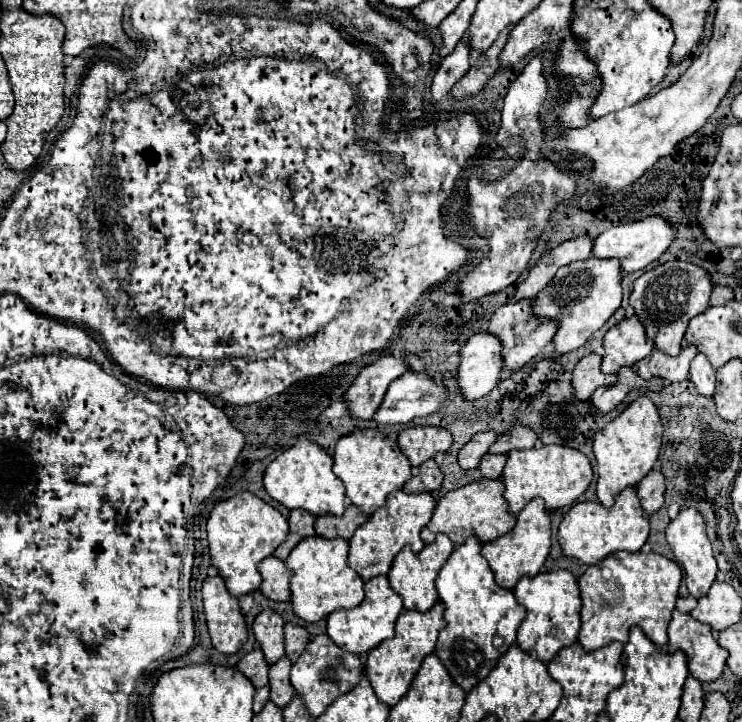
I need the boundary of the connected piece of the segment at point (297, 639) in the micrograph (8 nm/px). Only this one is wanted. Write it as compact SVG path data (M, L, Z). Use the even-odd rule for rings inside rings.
M288 623L288 625L284 625L284 643L286 643L284 645L286 655L290 657L292 663L296 663L308 645L308 631L304 627Z

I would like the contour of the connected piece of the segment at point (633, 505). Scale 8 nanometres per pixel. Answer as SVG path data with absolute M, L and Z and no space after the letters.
M624 489L610 509L602 507L598 501L584 501L572 505L572 509L564 515L558 529L558 543L568 559L576 559L584 565L596 565L604 557L616 551L640 551L640 547L648 539L648 519L640 507L640 499L636 497L636 489Z

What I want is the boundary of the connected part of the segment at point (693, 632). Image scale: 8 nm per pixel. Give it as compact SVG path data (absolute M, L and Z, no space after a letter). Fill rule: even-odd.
M672 613L672 621L668 627L668 653L682 651L688 659L688 671L700 683L716 681L722 675L726 665L726 651L716 643L708 625L692 619L690 613Z

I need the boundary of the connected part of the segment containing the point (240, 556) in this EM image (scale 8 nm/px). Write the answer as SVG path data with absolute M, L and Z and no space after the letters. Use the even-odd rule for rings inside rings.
M244 491L228 501L220 501L210 511L210 517L206 521L206 533L212 565L224 579L230 595L240 597L260 587L262 577L256 567L262 559L270 557L280 543L284 543L288 535L288 521L272 505Z

